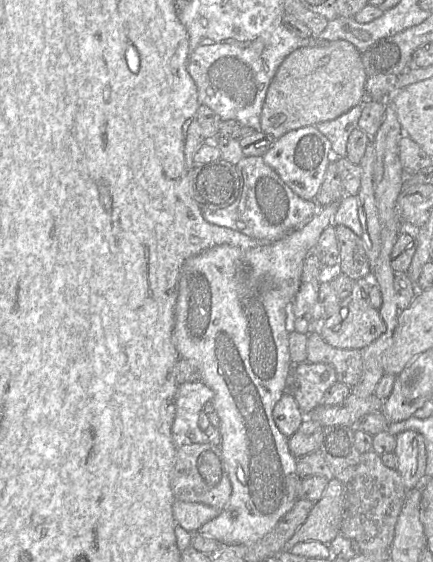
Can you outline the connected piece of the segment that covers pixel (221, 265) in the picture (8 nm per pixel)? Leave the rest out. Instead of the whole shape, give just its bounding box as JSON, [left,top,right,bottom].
[173,203,338,546]

